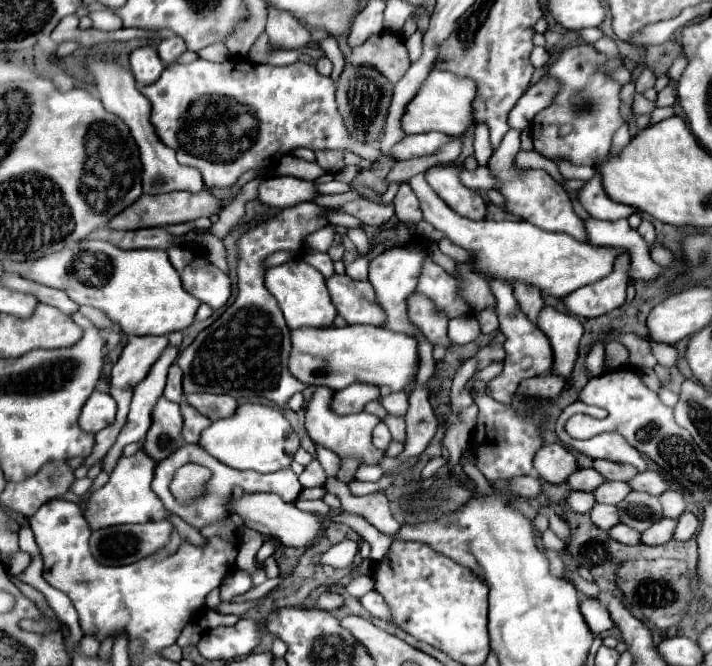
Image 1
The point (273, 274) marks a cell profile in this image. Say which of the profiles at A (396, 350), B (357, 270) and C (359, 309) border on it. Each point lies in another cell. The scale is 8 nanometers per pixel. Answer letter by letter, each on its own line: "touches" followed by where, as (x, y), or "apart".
A: touches (312, 327)
B: apart
C: touches (330, 297)

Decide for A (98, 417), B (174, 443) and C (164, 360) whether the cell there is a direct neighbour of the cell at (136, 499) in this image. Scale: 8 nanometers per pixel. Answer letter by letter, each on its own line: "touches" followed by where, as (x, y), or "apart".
A: apart
B: touches (147, 453)
C: touches (115, 463)

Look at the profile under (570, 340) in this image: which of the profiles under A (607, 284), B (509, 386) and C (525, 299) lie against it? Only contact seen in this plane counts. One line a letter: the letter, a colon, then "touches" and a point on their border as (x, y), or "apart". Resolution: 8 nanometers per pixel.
A: touches (572, 314)
B: touches (551, 346)
C: touches (538, 315)

